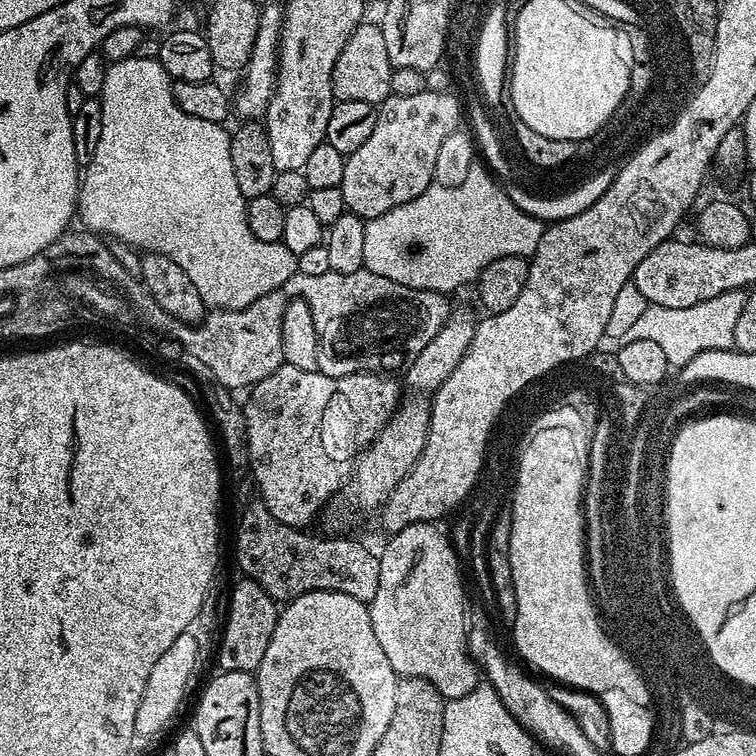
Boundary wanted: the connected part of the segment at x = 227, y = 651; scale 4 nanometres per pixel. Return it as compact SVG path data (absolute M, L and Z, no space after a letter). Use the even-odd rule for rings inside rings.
M240 578L228 596L228 617L224 620L224 633L220 636L219 671L255 673L266 654L266 646L270 646L270 634L274 634L277 615L277 601L272 600L258 582Z

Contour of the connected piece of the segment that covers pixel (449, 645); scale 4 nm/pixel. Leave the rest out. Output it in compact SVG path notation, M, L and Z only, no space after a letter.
M435 523L427 524L408 524L402 530L391 533L387 537L388 545L385 546L384 552L379 553L380 569L378 570L378 590L374 594L372 603L368 605L368 613L370 614L370 622L374 626L374 638L378 638L378 646L382 646L382 651L386 653L386 659L390 661L390 666L396 671L397 677L414 676L429 680L435 686L445 701L458 698L462 694L466 694L478 683L478 665L475 660L468 654L468 629L469 625L464 624L464 580L460 577L461 557L457 556L453 548L453 541L444 537L439 532Z

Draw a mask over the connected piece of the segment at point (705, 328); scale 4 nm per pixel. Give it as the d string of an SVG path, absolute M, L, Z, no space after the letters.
M726 290L718 298L706 298L706 302L697 302L695 306L686 306L682 314L656 314L660 316L636 316L632 325L624 332L623 339L649 340L655 342L666 353L669 369L679 370L686 367L698 354L710 350L728 350L734 345L734 328L742 315L742 306L746 306L748 292L744 290Z

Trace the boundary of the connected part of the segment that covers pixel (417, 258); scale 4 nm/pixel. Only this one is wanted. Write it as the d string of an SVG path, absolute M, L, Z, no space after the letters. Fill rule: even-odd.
M433 183L429 191L424 192L418 198L406 202L402 206L394 206L391 212L382 214L378 218L367 221L364 225L366 230L366 242L362 245L364 254L364 268L374 274L382 274L382 278L390 278L390 282L398 282L407 288L417 288L418 290L430 290L431 292L443 292L452 294L455 288L460 288L463 284L471 285L480 275L480 271L490 262L494 262L503 256L531 257L535 252L540 236L544 233L545 225L541 221L528 213L524 213L518 206L517 201L512 199L508 204L466 204L466 192L458 194L451 186Z

